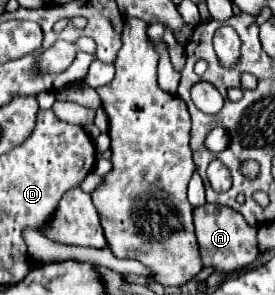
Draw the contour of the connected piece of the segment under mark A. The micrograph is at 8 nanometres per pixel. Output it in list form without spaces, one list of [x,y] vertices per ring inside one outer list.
[[[200,205],[194,207],[194,227],[196,239],[200,247],[200,257],[204,269],[214,269],[214,273],[234,273],[242,267],[250,265],[258,257],[258,243],[256,243],[256,229],[250,227],[240,213],[224,205]]]

